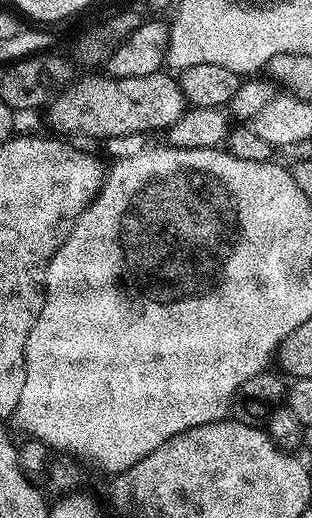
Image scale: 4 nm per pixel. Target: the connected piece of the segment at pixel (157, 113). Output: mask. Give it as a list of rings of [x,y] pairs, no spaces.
[[[161,69],[150,76],[121,79],[107,73],[88,73],[77,83],[69,82],[51,100],[52,123],[66,133],[80,133],[100,139],[173,127],[186,110],[186,100],[180,91],[177,76],[167,75],[166,72]]]

